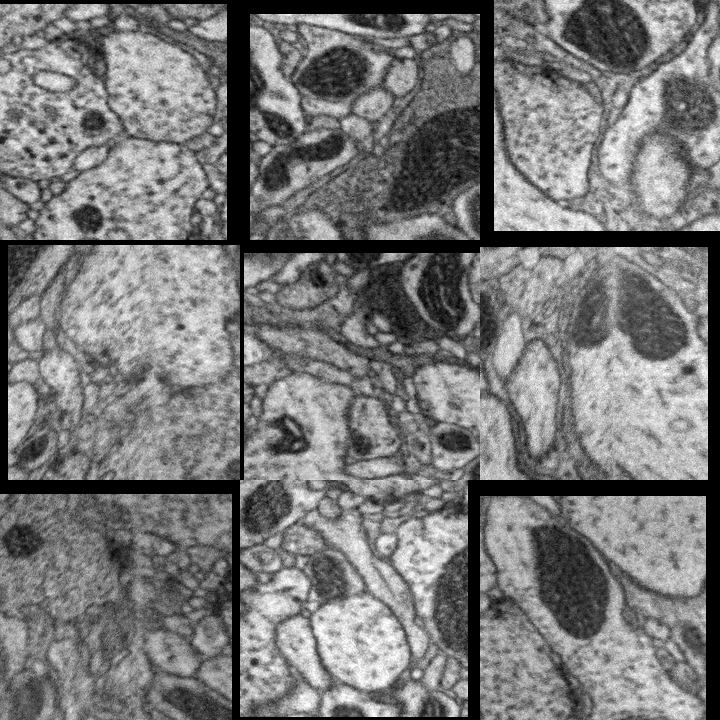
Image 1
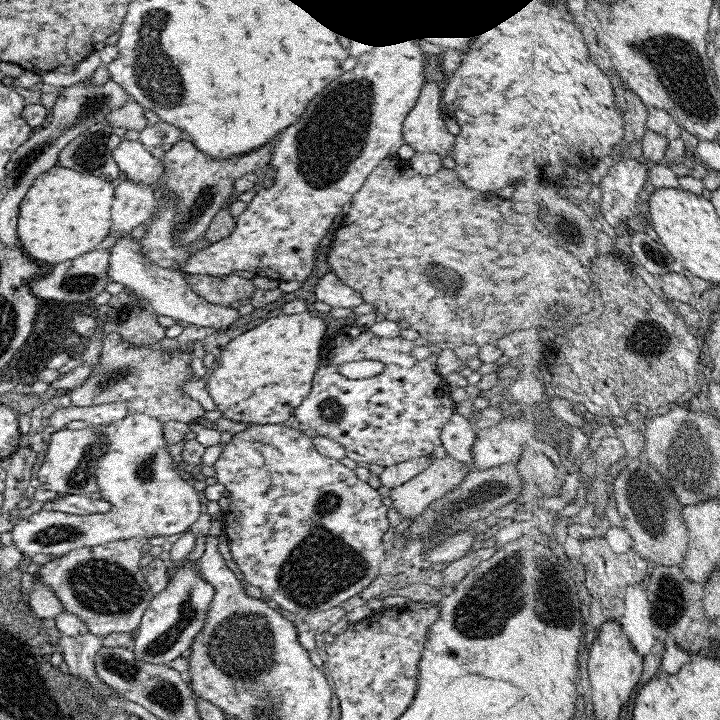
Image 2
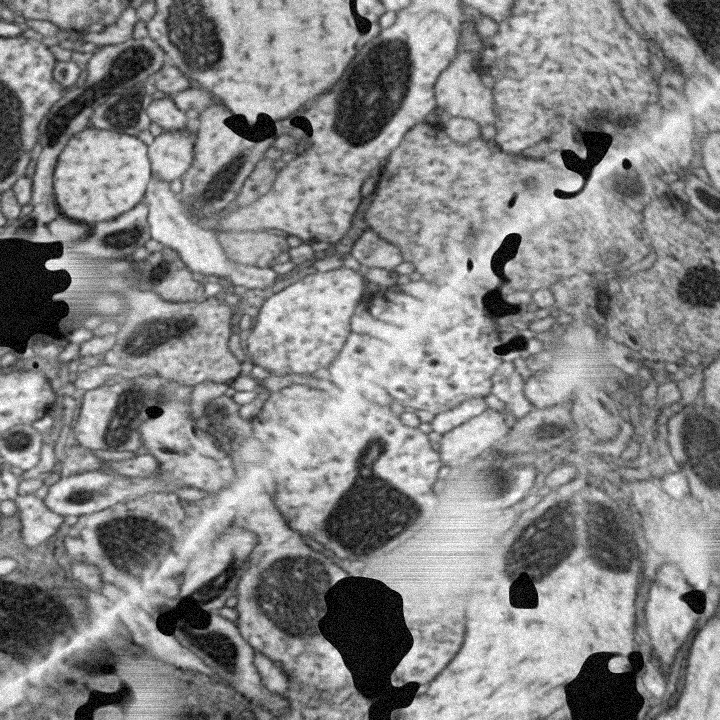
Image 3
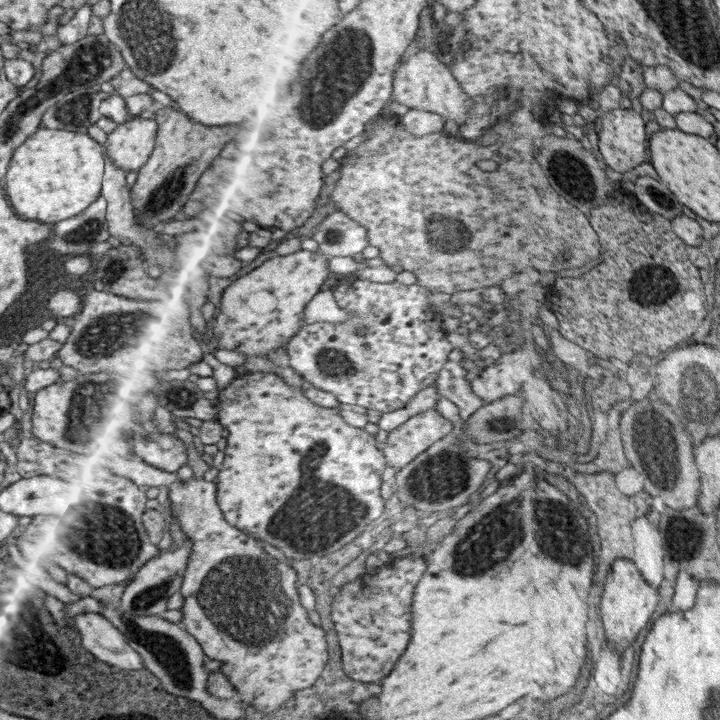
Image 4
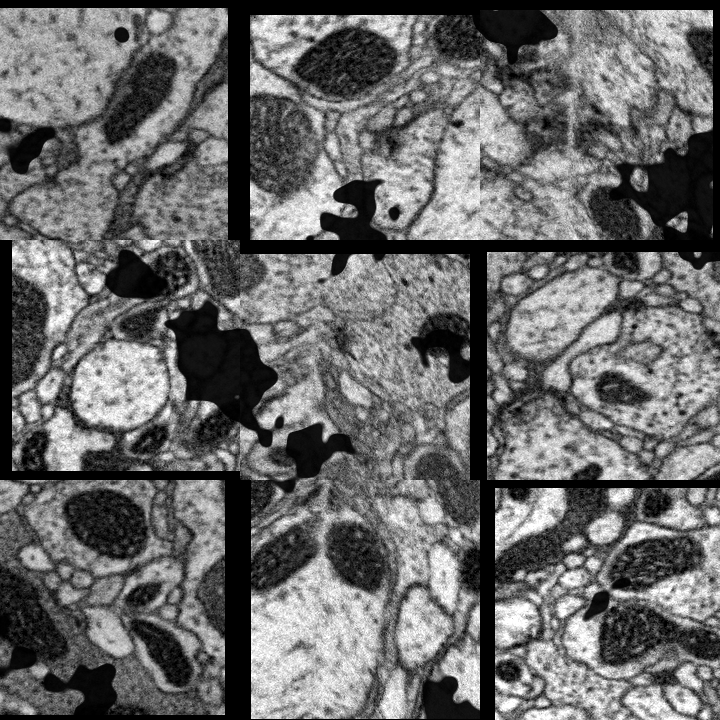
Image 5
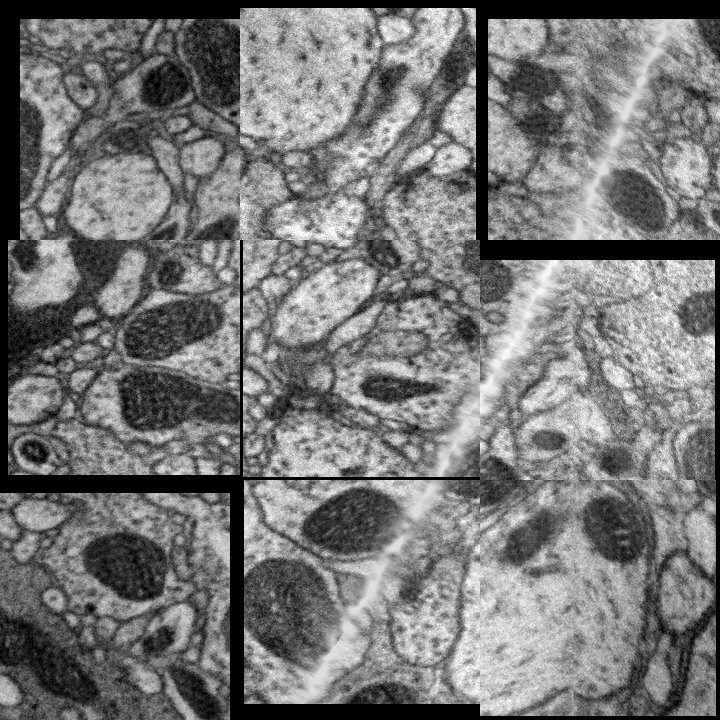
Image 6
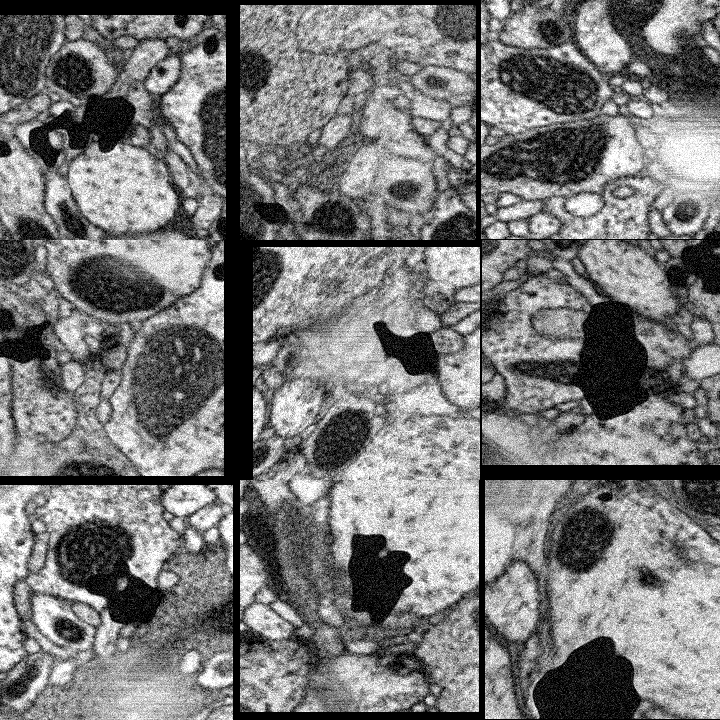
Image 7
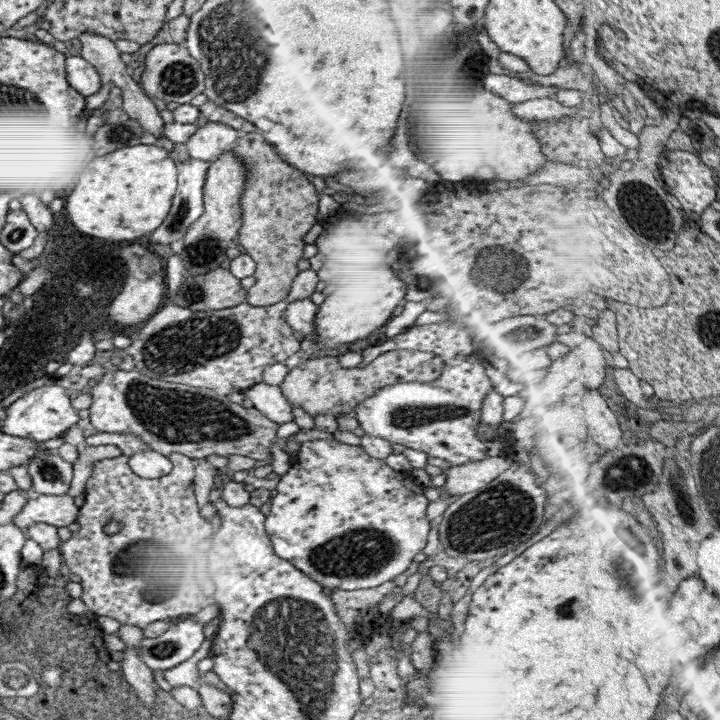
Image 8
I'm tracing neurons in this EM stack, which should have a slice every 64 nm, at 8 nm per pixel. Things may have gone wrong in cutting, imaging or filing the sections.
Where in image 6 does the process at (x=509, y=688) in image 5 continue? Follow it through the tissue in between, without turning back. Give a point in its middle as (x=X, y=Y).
(x=33, y=454)

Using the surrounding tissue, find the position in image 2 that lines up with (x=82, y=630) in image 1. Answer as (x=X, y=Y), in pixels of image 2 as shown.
(x=585, y=426)

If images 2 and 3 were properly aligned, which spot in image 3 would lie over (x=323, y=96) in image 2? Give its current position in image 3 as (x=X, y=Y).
(x=358, y=55)

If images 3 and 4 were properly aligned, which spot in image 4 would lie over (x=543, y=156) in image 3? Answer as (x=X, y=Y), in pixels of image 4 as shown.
(x=503, y=139)

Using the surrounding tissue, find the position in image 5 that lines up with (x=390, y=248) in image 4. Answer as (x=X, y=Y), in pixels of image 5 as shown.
(x=679, y=273)

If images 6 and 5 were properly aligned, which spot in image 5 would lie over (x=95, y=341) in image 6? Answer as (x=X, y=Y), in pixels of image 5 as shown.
(x=578, y=569)

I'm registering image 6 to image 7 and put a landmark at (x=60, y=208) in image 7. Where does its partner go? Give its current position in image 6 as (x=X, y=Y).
(x=179, y=221)

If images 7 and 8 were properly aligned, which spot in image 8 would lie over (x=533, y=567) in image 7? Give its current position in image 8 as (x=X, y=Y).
(x=669, y=586)

